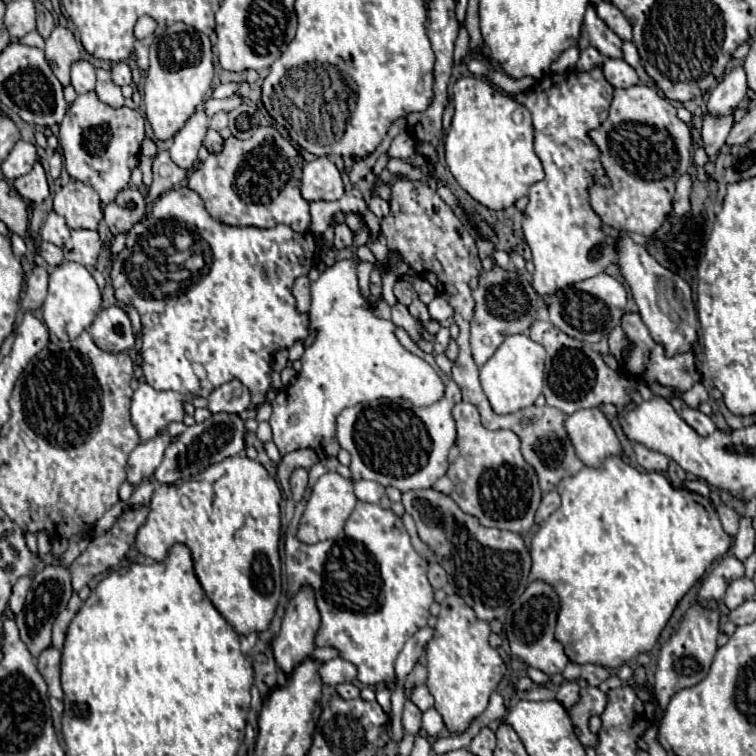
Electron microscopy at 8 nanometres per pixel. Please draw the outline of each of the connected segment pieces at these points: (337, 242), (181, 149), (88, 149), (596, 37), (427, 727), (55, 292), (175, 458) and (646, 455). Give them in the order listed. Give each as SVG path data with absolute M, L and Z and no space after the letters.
M337 223L335 225L335 239L333 239L333 245L337 249L343 249L347 245L353 243L353 231L345 225L345 223Z
M197 109L195 115L185 123L185 127L173 139L173 145L169 149L173 163L177 163L183 169L193 167L207 129L209 129L209 117L205 115L205 109Z
M95 91L77 95L77 99L67 105L67 113L59 125L59 143L63 147L67 173L83 181L85 185L93 187L99 193L103 203L111 203L115 195L129 185L131 169L139 165L139 149L141 149L143 139L145 139L145 119L139 115L139 111L129 109L129 107L115 109L111 105L103 105L103 101L97 99Z
M593 5L587 7L585 27L587 27L587 31L589 31L589 41L591 41L591 45L593 45L601 55L611 57L611 59L621 59L621 57L623 57L623 51L621 51L623 41L621 41L619 37L615 37L615 33L611 33L611 29L597 17Z
M433 707L427 709L427 711L423 711L423 717L421 717L421 731L425 731L429 737L435 737L435 735L439 735L443 729L445 729L443 719L441 719L441 715L439 715Z
M65 261L59 267L55 267L49 275L49 293L43 301L43 321L51 333L55 333L61 341L73 341L83 333L95 315L101 309L101 291L91 277L91 273L77 263Z
M231 413L211 415L211 419L207 419L203 423L195 423L191 427L187 427L185 433L171 439L169 447L165 449L161 465L155 469L153 483L173 485L175 481L199 475L203 469L207 469L207 465L213 465L213 463L219 463L227 457L239 455L243 449L245 449L243 419L239 415L231 415Z
M635 443L633 449L635 449L637 463L639 463L643 469L647 469L647 471L667 471L669 457L665 457L663 453L651 451L651 449L647 449L645 445L639 445L639 443Z

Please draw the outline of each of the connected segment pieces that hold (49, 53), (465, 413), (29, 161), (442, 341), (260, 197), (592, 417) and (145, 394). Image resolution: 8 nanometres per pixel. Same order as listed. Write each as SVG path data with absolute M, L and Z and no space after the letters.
M57 25L47 39L45 57L51 63L51 69L53 69L55 77L61 81L61 85L69 85L71 63L81 59L81 49L79 49L73 33L69 29Z
M465 401L453 407L453 419L457 423L459 457L447 471L447 477L455 483L451 499L465 513L475 515L485 527L529 533L543 493L539 489L533 467L523 459L519 451L519 437L513 431L485 429L475 405Z
M19 139L13 147L13 151L7 155L7 159L1 165L1 173L13 181L25 173L31 171L33 163L37 161L37 153L35 153L35 145Z
M441 327L434 339L434 353L441 354L444 353L448 343L451 339L450 331L448 328Z
M271 125L259 127L255 135L247 141L241 141L237 137L229 137L225 141L225 147L221 153L211 153L205 163L201 163L199 169L195 169L189 175L189 189L197 191L201 199L205 201L205 209L209 215L221 223L227 225L239 225L239 227L275 227L279 223L295 229L295 231L307 231L311 223L309 215L309 201L301 197L299 185L301 185L301 169L305 159L301 153Z
M581 409L567 417L565 429L573 441L577 457L585 465L603 465L607 457L623 455L621 443L607 421L607 417L597 409Z
M141 383L133 393L131 421L141 443L153 439L159 431L165 431L171 421L183 421L183 417L183 397L175 391L157 391L151 385Z

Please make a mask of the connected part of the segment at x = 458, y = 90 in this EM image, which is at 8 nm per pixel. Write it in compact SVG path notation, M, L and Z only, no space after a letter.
M459 79L449 89L455 113L445 133L445 161L455 181L491 211L511 207L529 193L529 187L545 177L533 151L531 113L509 97L499 95L485 79Z

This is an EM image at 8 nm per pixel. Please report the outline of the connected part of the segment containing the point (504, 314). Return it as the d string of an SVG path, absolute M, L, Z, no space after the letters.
M495 267L491 271L483 271L479 277L479 287L473 291L475 297L475 315L471 319L471 351L477 367L485 365L487 359L495 353L495 349L503 343L507 335L523 333L535 321L541 299L517 271Z

